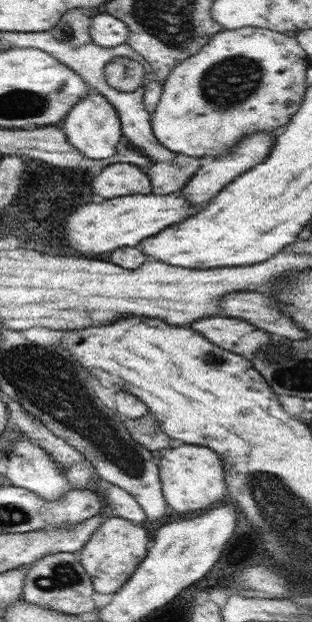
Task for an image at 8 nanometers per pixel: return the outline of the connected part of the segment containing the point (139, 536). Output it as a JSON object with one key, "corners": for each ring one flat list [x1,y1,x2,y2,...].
{"corners":[[120,516,106,517,102,521,102,525,94,533,92,537,84,544,84,547,78,552,79,561,82,568,92,580,92,585,98,593,116,593,128,581,128,578,140,566,140,563,145,559,147,551,152,542,148,537,146,528,143,525,136,525,132,521,128,521]]}

